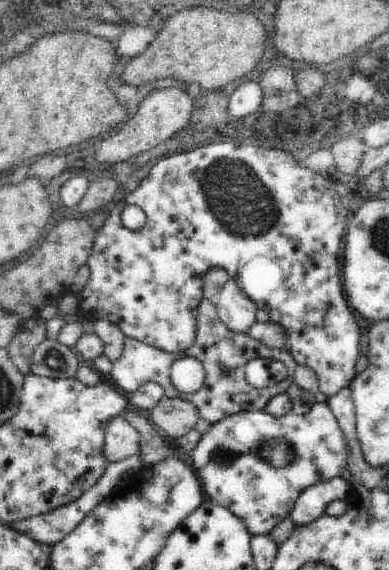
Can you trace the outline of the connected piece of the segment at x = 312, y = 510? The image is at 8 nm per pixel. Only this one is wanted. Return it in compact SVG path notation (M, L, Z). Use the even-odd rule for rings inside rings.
M335 477L327 483L319 483L319 485L305 489L297 497L297 503L291 509L291 515L289 515L291 523L295 527L305 527L305 525L313 523L321 515L325 515L325 507L331 501L347 501L349 489L351 487L341 477Z

